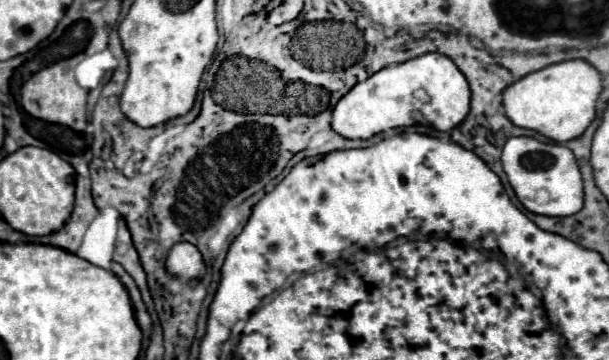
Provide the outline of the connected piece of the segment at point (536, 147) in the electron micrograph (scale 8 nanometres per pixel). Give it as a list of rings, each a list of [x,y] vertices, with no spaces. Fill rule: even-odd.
[[[511,137],[503,147],[501,161],[509,183],[525,209],[549,217],[567,217],[581,211],[583,179],[569,147],[561,143],[541,143],[533,137]]]

